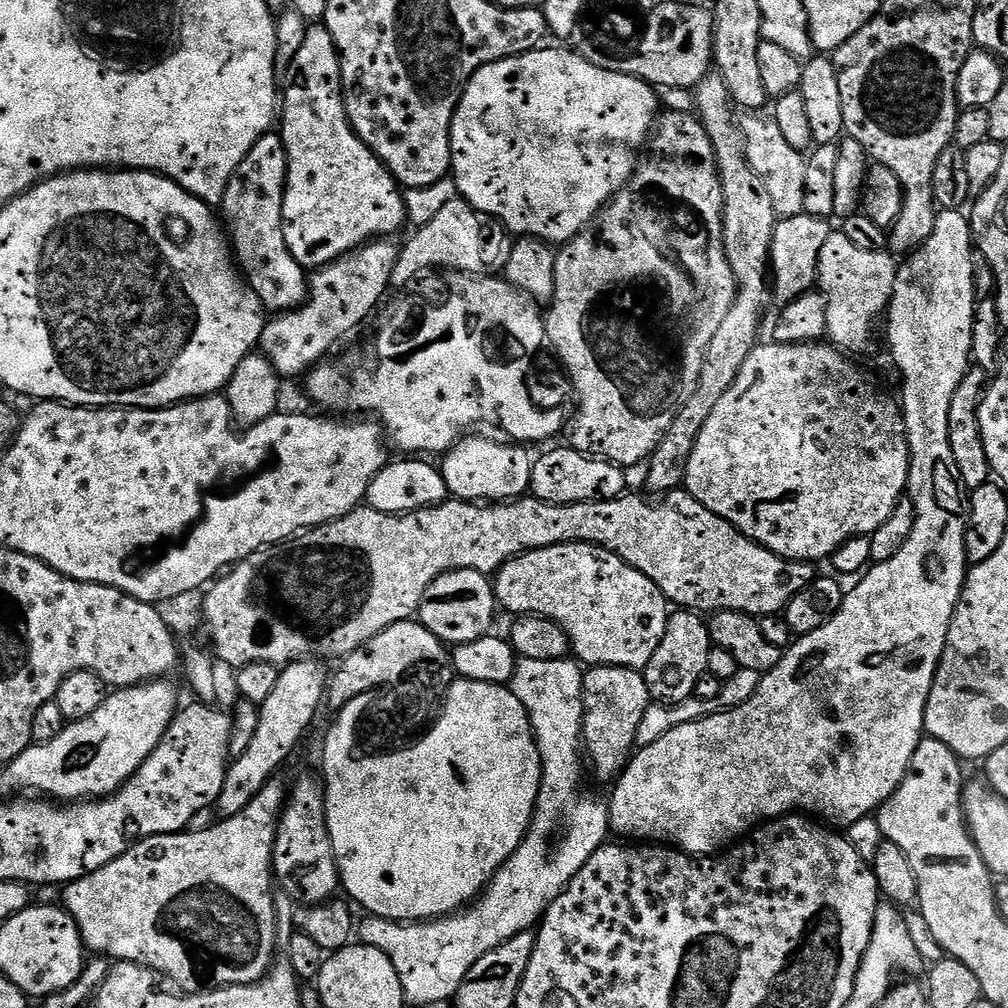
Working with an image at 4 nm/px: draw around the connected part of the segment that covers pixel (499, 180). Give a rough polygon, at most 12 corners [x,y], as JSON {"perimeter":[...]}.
{"perimeter":[[571,47],[484,64],[457,193],[572,240],[632,178],[657,89]]}

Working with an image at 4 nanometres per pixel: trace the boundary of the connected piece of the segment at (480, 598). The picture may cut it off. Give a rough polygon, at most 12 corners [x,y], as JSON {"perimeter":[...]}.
{"perimeter":[[465,568],[420,599],[419,623],[446,646],[493,631],[494,584]]}

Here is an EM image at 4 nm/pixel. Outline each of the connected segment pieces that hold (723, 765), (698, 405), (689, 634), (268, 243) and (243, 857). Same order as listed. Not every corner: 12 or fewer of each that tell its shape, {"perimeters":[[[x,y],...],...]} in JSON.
{"perimeters":[[[941,211],[886,313],[916,522],[751,698],[629,759],[617,837],[710,856],[904,780],[964,577],[978,307]],[[723,78],[696,85],[724,199],[736,301],[646,461],[652,494],[683,485],[694,442],[761,339],[778,217],[747,162]],[[673,611],[642,670],[649,697],[693,699],[708,670],[703,615]],[[283,135],[254,142],[226,186],[222,224],[272,314],[308,294],[290,254]],[[273,778],[63,889],[84,947],[191,994],[274,963]]]}

